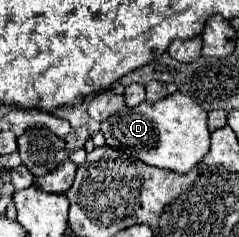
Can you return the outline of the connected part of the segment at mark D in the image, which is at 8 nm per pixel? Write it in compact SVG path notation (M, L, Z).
M176 91L156 103L140 103L126 107L102 123L106 145L120 149L148 165L170 169L176 173L190 171L210 149L210 131L206 127L206 111L188 95Z

